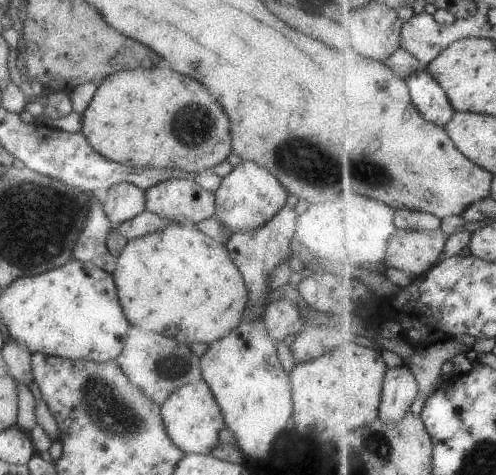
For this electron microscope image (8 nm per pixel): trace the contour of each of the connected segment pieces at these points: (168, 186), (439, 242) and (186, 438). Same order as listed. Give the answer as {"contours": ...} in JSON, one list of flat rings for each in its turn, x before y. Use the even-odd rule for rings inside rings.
{"contours":[[[192,178,169,179,147,187,144,197,147,211,179,225,193,226,200,220,213,216,215,212,214,193,201,188]],[[397,228,389,239,383,261,387,267,395,267,419,277,440,261,447,241,448,236,440,229,410,231]],[[199,380,174,390,160,405,160,417,171,442,184,454,209,455,218,444,217,433,225,423,207,383]]]}

